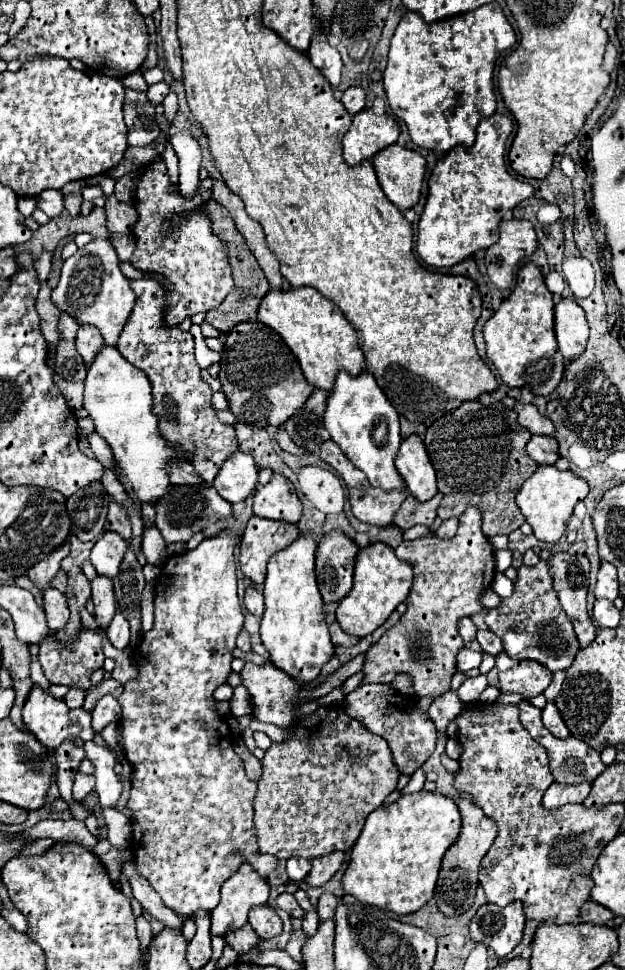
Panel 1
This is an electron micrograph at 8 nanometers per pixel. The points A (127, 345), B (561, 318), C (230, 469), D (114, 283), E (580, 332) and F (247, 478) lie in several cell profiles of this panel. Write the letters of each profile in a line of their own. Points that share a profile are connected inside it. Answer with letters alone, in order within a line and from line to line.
A
B E
C F
D

